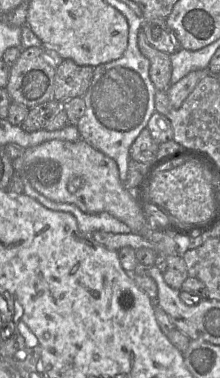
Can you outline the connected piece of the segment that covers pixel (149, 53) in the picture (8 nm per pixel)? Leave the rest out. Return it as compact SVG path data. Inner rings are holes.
M141 28L138 33L138 47L142 55L150 61L149 75L156 89L167 90L172 76L170 55L154 48Z

